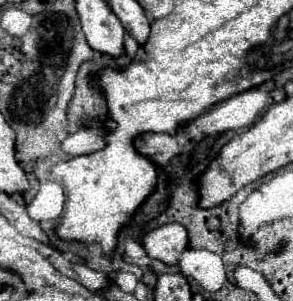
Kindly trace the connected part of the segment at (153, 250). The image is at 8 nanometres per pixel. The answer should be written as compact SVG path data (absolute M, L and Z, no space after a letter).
M167 222L167 224L161 224L155 230L147 232L143 236L141 244L151 258L171 264L187 248L187 232L181 224Z

